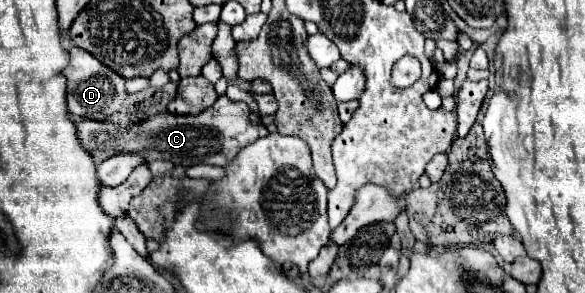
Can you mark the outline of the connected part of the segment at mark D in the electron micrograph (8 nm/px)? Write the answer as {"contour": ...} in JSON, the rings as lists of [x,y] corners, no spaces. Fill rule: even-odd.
{"contour":[[[78,46],[70,48],[70,66],[66,68],[66,78],[68,78],[68,110],[80,118],[88,120],[100,120],[104,122],[110,118],[114,112],[122,110],[128,92],[126,92],[126,78],[114,72],[112,68],[106,68],[100,60],[96,60],[88,50],[82,50]]]}

